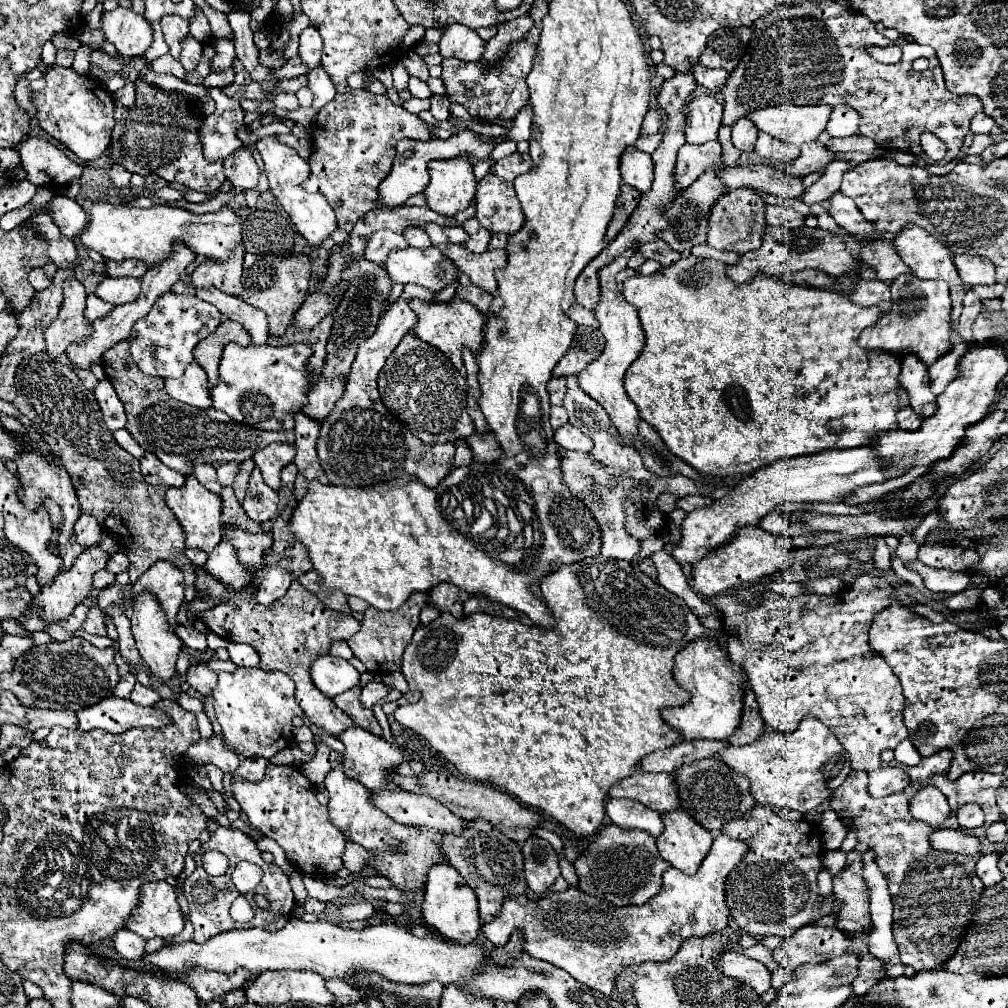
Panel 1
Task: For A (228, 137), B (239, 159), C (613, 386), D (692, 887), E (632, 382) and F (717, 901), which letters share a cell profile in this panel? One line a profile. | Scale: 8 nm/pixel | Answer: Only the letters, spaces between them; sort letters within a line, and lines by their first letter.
A
B
C
D F
E

